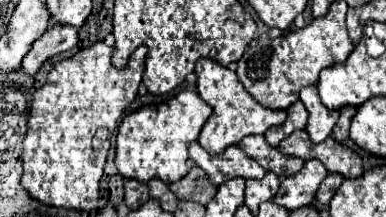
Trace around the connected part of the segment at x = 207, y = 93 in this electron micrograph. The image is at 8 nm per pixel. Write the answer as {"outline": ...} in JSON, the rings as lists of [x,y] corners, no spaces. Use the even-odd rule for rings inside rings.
{"outline":[[[200,59],[196,63],[194,73],[198,75],[196,89],[198,89],[200,97],[212,107],[212,115],[204,123],[200,137],[198,137],[198,143],[204,149],[208,149],[210,153],[222,153],[226,147],[240,143],[242,137],[264,133],[266,129],[286,121],[286,111],[264,109],[254,97],[250,97],[246,93],[246,89],[240,85],[238,75],[232,69],[222,67],[220,63],[212,63],[210,59]]]}

